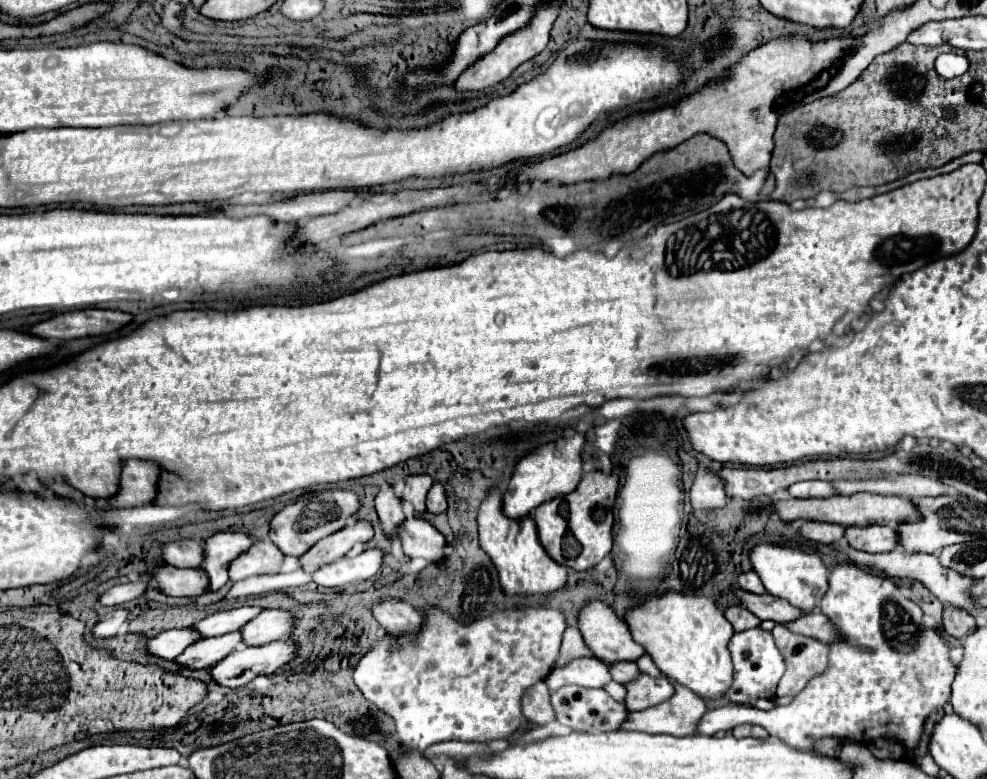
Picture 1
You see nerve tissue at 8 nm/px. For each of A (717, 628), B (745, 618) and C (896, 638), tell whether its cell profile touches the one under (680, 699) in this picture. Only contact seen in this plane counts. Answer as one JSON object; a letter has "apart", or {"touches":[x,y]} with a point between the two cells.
{"A":{"touches":[689,690]},"B":"apart","C":{"touches":[700,720]}}

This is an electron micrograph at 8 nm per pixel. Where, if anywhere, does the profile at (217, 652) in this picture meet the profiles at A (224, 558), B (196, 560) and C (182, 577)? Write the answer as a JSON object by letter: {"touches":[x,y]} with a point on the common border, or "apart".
{"A":"apart","B":"apart","C":"apart"}

